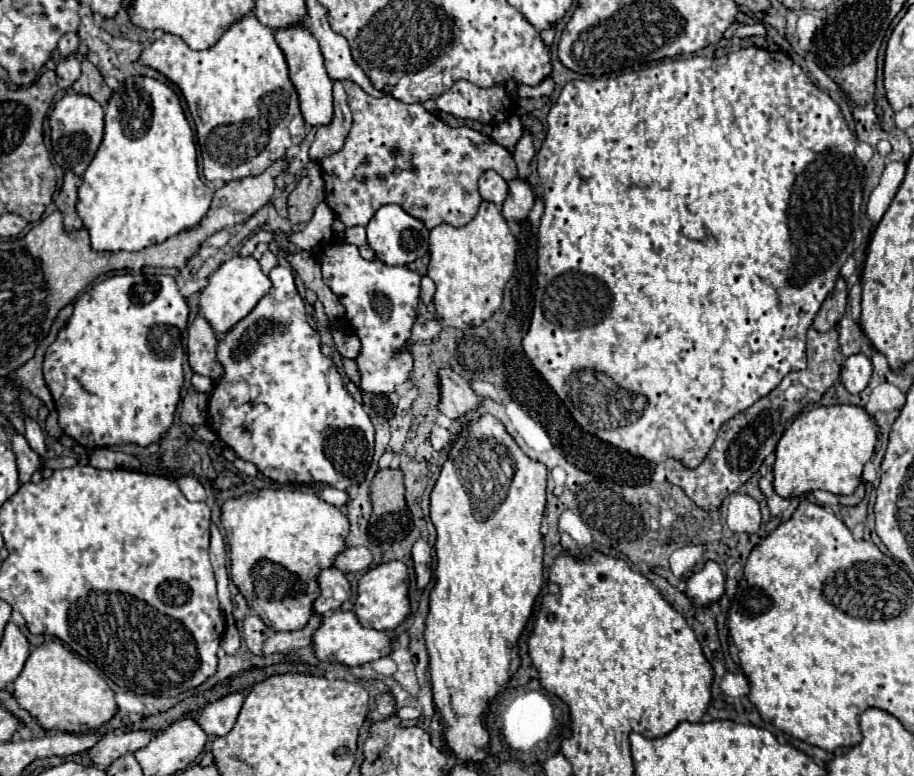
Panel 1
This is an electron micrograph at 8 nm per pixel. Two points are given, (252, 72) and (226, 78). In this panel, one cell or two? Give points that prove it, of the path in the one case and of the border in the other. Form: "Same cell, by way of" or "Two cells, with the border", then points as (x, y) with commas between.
Same cell, by way of (248, 75), (239, 73)

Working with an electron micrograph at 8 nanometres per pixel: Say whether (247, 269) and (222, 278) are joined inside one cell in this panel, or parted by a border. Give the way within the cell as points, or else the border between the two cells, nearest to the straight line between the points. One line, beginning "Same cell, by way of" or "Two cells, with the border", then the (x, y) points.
Same cell, by way of (234, 276)

